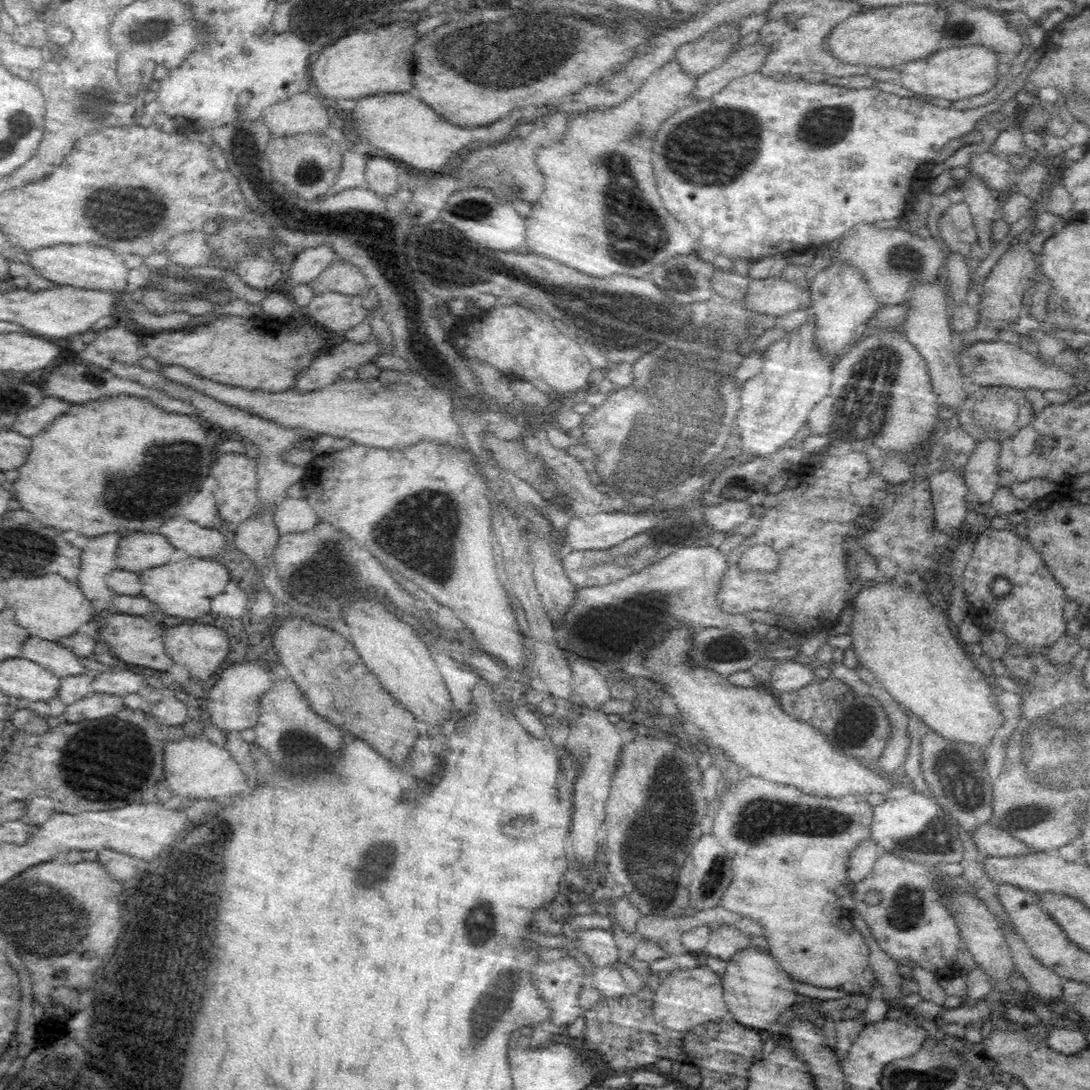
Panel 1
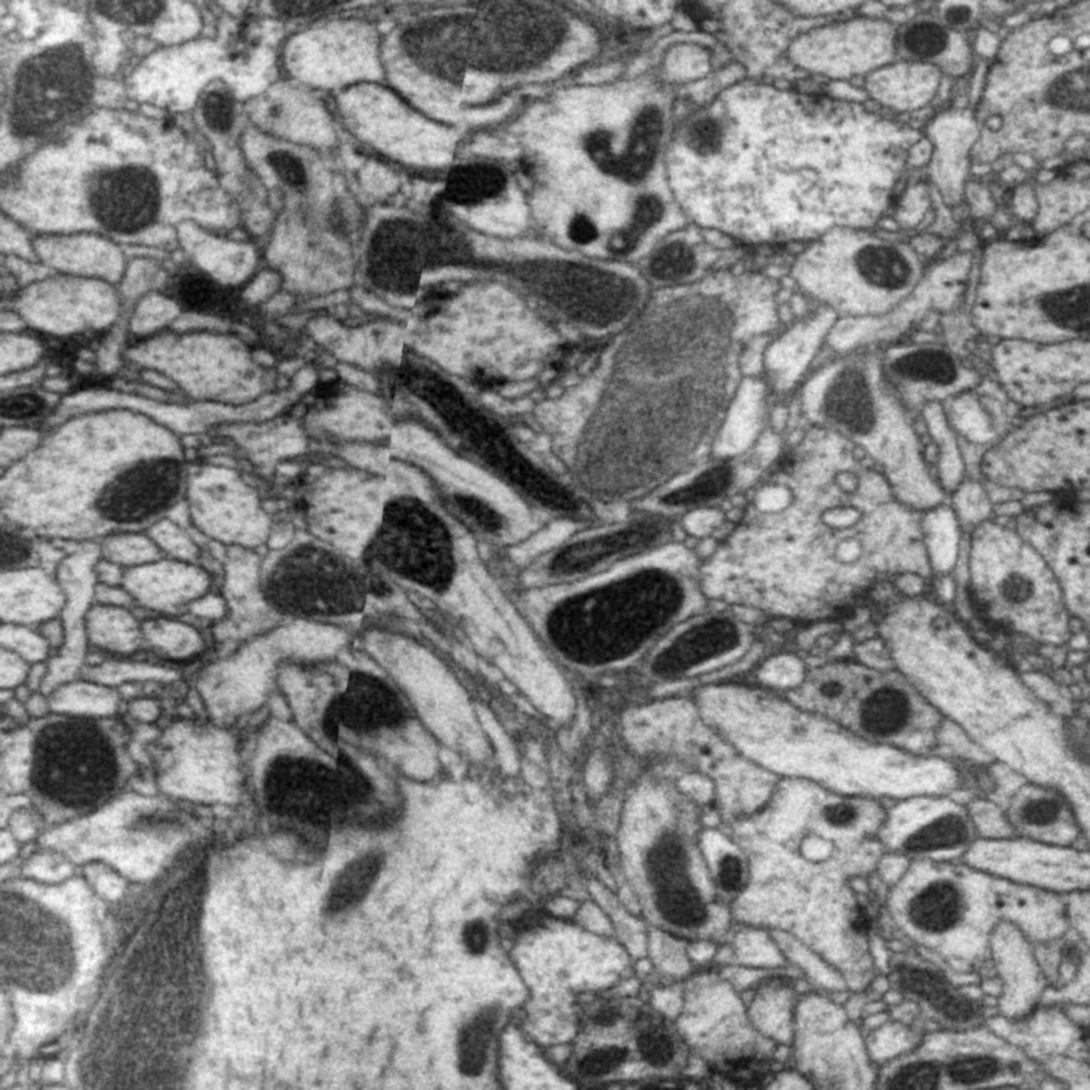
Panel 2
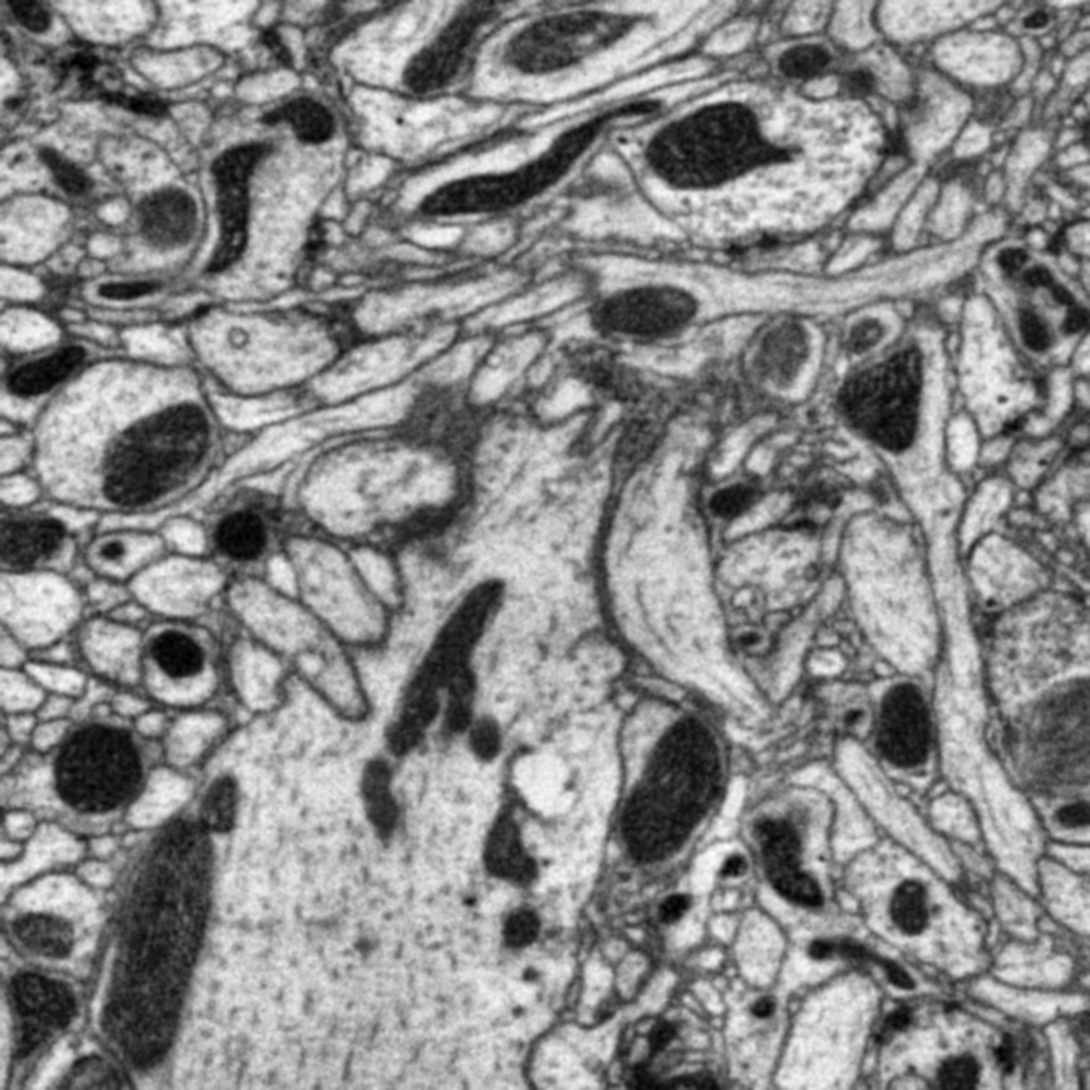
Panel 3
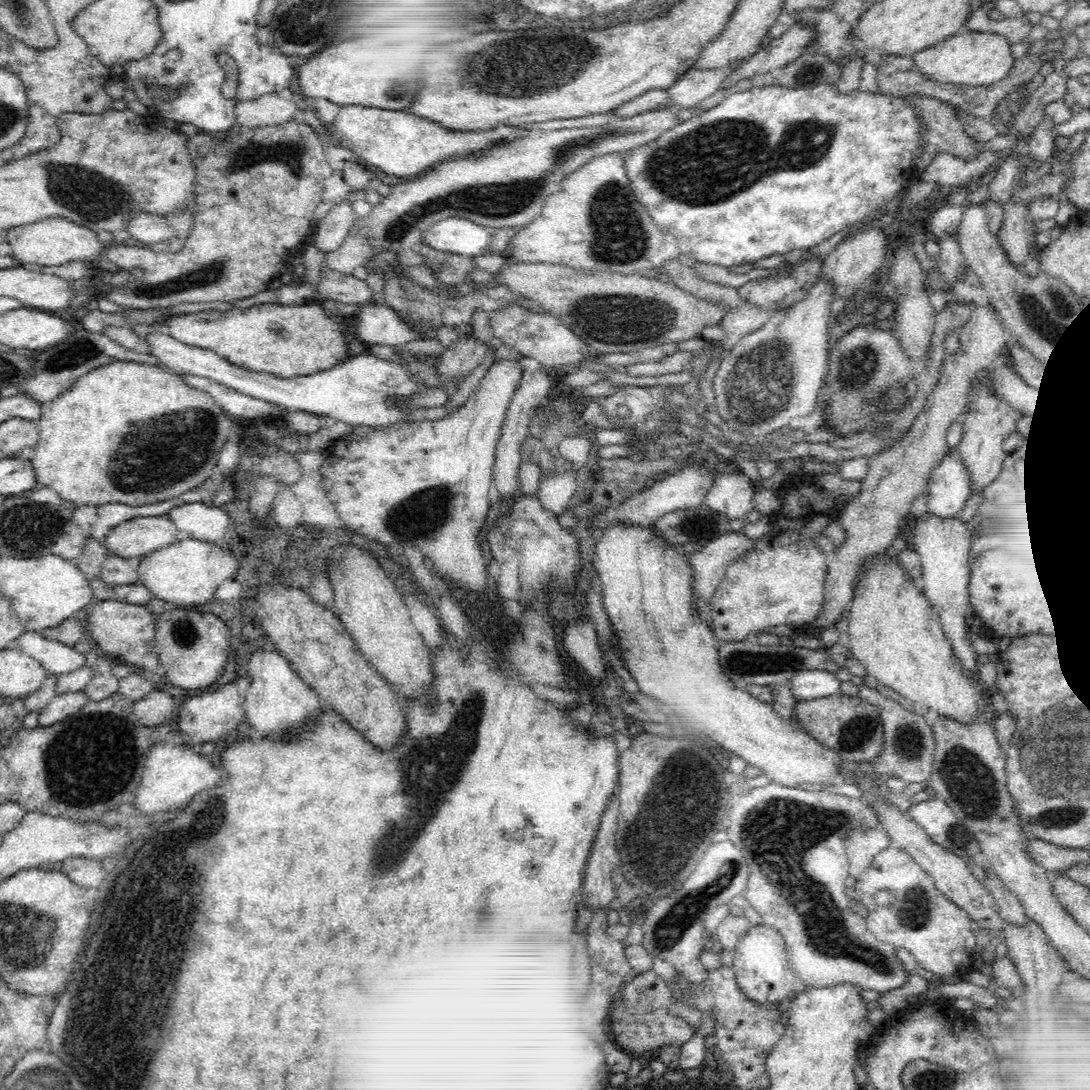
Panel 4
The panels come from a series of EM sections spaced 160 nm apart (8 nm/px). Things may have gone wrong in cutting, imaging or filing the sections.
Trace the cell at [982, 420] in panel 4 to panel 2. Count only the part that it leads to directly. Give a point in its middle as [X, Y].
[972, 505]

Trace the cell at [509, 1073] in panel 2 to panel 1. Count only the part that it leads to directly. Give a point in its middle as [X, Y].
[553, 1076]

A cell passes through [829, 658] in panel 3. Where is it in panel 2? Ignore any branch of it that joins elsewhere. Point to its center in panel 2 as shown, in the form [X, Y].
[779, 672]

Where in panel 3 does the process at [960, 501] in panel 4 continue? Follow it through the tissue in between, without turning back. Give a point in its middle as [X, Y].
[963, 441]

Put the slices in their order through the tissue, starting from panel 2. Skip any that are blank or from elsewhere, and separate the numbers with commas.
2, 1, 4, 3

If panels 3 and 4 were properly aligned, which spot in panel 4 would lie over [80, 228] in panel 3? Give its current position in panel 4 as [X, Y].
[83, 233]

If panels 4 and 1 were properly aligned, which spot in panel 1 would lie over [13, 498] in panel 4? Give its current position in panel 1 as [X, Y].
[11, 518]

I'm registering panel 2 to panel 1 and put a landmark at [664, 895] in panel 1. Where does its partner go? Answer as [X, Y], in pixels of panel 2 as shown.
[680, 896]

